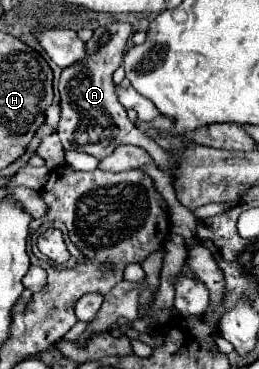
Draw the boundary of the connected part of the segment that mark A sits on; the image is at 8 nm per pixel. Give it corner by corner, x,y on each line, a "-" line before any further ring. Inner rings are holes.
113,22
113,24
97,28
93,32
93,38
87,42
91,56
83,62
77,62
77,64
63,70
61,80
59,80
61,120
59,120
57,134
59,134
65,150
85,152
85,154
91,154
99,160
109,156
119,144
141,146
155,161
157,168
171,176
171,168
175,166
171,152
161,148
145,132
141,132
127,118
123,104
115,98
115,84
113,84
111,76
123,60
125,46
127,46
127,40
131,34
133,34
133,26
129,22
-
163,150
165,150
165,154
163,154

